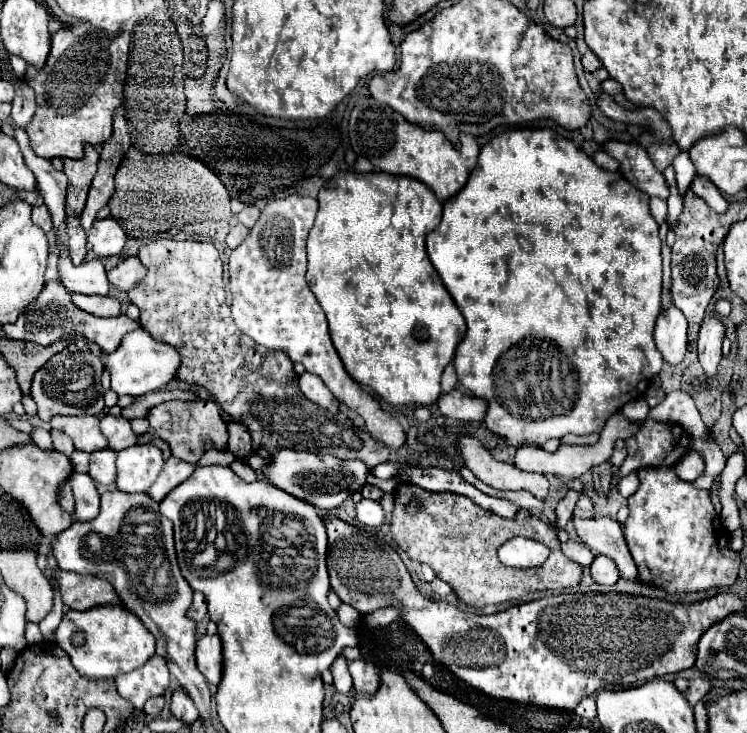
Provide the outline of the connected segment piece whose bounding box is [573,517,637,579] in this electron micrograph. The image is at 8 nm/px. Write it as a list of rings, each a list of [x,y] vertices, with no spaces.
[[[573,517],[575,531],[579,539],[593,551],[607,555],[615,561],[621,577],[625,579],[637,579],[637,567],[633,563],[633,557],[627,549],[621,525],[609,517],[599,519],[579,519]]]

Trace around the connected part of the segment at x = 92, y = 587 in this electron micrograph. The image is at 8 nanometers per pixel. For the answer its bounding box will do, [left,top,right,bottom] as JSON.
[51,567,121,611]

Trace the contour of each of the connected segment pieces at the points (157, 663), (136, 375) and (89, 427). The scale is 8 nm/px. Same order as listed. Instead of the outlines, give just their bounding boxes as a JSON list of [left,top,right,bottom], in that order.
[[115,657,169,709],[105,329,181,397],[51,415,107,451]]

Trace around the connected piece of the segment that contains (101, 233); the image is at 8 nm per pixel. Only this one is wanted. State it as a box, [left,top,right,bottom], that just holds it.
[87,217,125,257]

